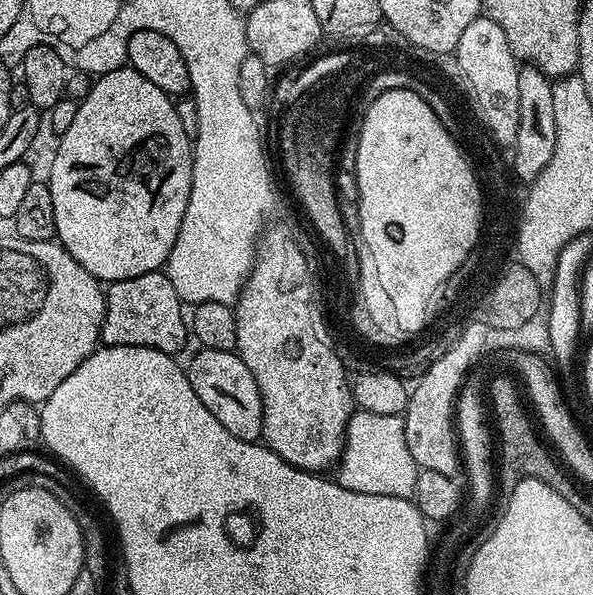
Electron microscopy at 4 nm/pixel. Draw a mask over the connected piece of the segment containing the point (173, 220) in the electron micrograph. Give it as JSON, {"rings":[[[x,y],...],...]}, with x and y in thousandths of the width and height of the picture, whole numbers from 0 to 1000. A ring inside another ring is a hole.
{"rings":[[[209,109],[194,119],[165,126],[159,133],[153,153],[140,165],[140,173],[126,185],[99,247],[93,252],[93,267],[86,272],[86,299],[83,311],[89,329],[89,363],[93,365],[93,392],[99,412],[106,413],[169,476],[185,477],[218,471],[224,464],[245,464],[260,454],[273,455],[282,445],[285,424],[292,424],[292,410],[298,410],[298,390],[305,390],[305,370],[312,370],[312,350],[319,343],[319,323],[325,303],[325,239],[314,232],[312,220],[305,215],[305,203],[300,202],[295,187],[295,171],[290,160],[280,158],[258,134],[245,134],[238,121],[223,118],[219,109]]]}

